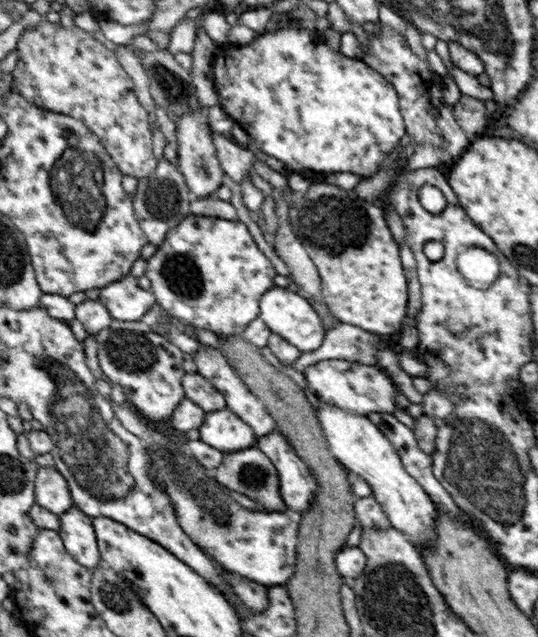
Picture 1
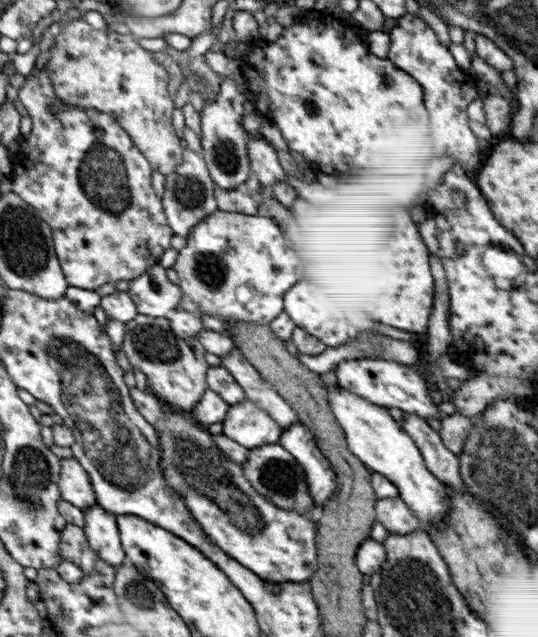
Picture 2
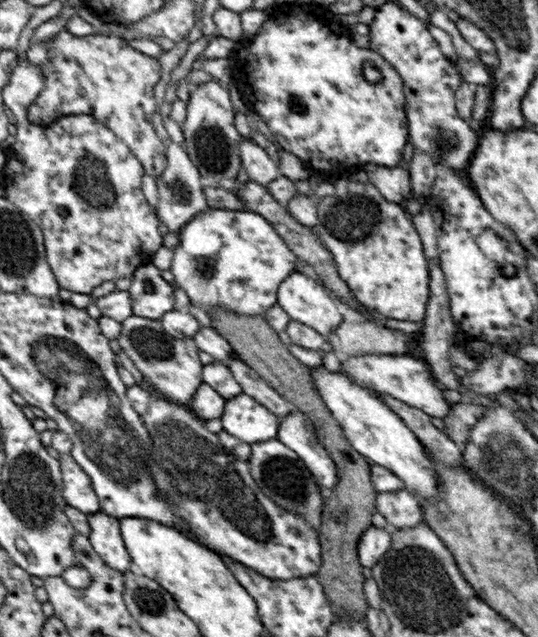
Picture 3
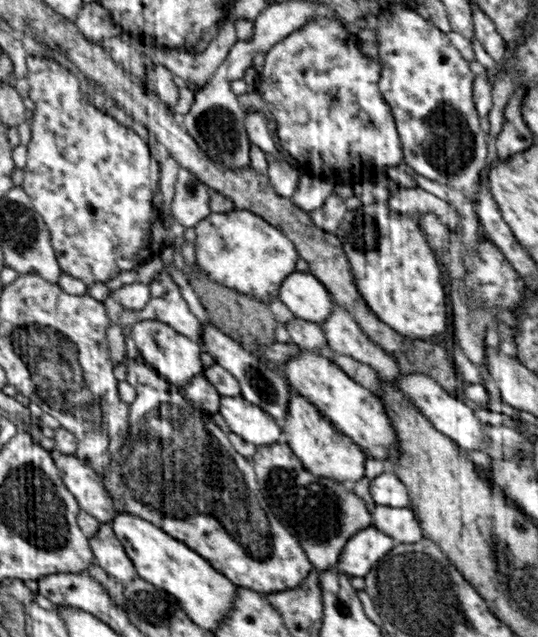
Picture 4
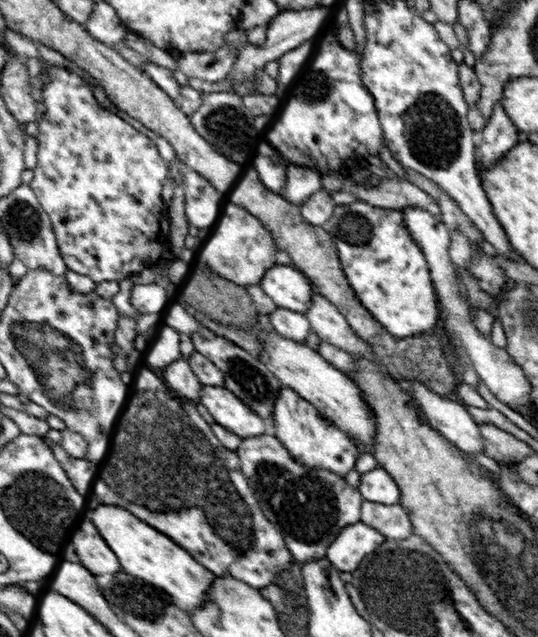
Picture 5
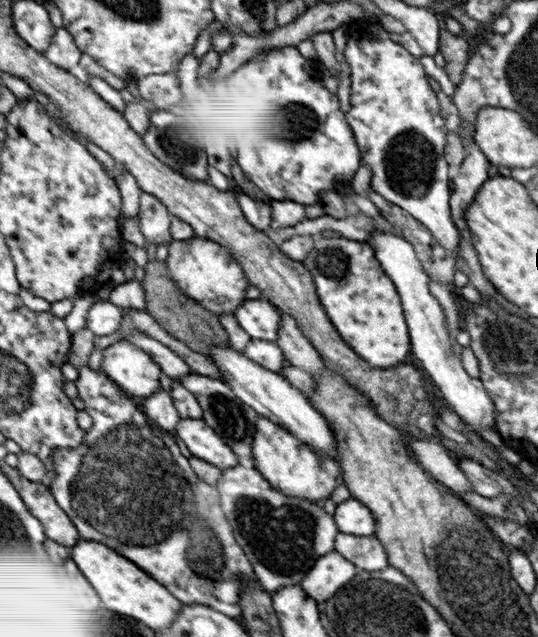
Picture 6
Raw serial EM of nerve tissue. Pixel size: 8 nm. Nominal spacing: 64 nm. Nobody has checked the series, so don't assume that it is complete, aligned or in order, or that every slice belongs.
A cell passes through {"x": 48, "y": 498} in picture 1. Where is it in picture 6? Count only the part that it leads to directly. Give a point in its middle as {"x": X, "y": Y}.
{"x": 40, "y": 503}

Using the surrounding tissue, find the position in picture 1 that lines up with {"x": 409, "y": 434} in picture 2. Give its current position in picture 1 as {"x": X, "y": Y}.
{"x": 385, "y": 435}

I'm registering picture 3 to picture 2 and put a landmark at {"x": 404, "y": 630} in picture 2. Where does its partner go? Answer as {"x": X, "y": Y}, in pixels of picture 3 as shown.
{"x": 411, "y": 621}

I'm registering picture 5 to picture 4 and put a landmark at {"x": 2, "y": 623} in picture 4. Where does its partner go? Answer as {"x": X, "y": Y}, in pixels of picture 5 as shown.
{"x": 11, "y": 625}

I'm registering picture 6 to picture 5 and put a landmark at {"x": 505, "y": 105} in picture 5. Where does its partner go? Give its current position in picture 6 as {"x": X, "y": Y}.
{"x": 482, "y": 138}

